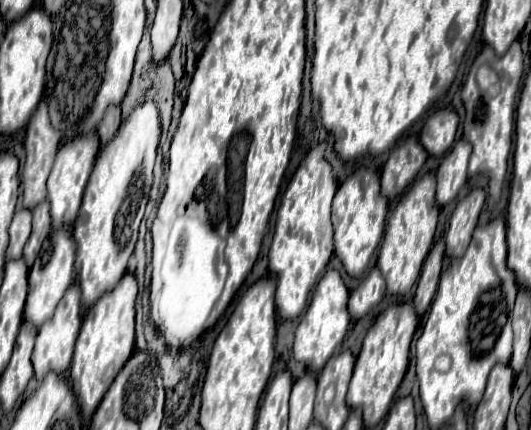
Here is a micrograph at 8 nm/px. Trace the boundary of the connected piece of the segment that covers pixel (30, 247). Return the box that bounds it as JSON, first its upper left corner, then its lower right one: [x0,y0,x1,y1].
[23,204,51,266]

